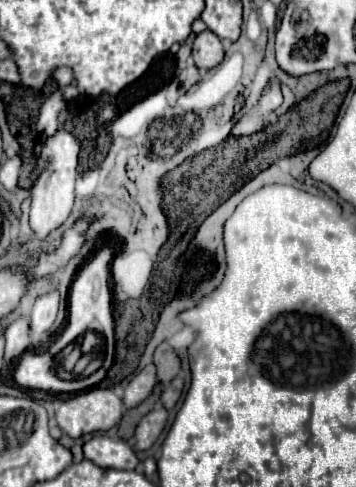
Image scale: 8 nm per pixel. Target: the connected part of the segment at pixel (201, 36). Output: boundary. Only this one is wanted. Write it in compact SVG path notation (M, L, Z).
M210 29L198 33L194 39L194 45L192 45L192 57L194 57L194 63L202 71L216 67L224 57L222 41L218 39L218 35L214 35Z

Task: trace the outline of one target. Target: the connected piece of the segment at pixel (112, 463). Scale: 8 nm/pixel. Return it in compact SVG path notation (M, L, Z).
M108 435L92 437L90 441L84 443L82 451L84 451L84 459L104 469L136 469L138 465L138 457L134 449L126 441L112 439Z

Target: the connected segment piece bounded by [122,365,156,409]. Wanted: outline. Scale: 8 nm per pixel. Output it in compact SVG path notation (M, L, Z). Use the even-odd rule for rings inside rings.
M148 365L136 377L132 377L132 381L126 385L124 397L122 397L124 407L132 409L138 403L142 403L152 393L154 385L156 385L156 367Z

